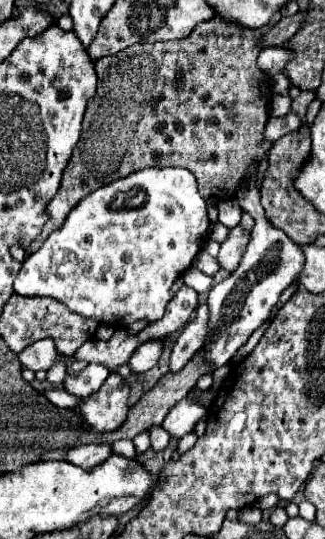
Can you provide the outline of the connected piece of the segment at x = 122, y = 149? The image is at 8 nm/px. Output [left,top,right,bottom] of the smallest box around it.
[26,17,272,253]

